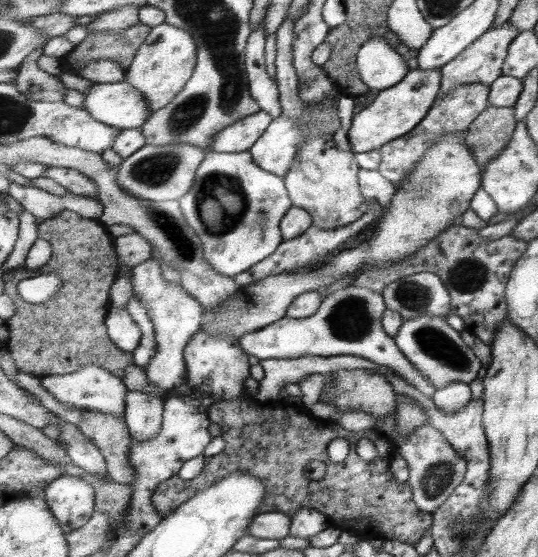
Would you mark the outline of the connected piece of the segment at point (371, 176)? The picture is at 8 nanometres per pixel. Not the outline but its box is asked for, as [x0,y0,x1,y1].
[360,169,397,207]

